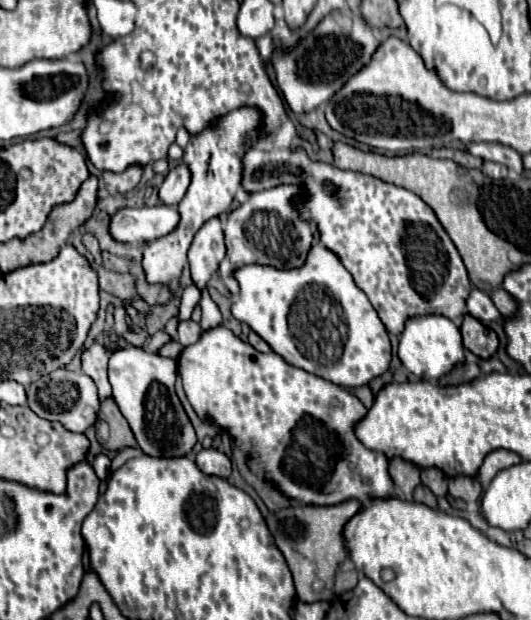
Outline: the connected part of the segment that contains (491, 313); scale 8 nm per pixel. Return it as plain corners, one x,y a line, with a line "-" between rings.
473,288
467,298
467,312
473,318
477,318
481,324
489,324
499,318
497,308
493,308
493,302
489,300
489,294
483,290
477,290
477,288

